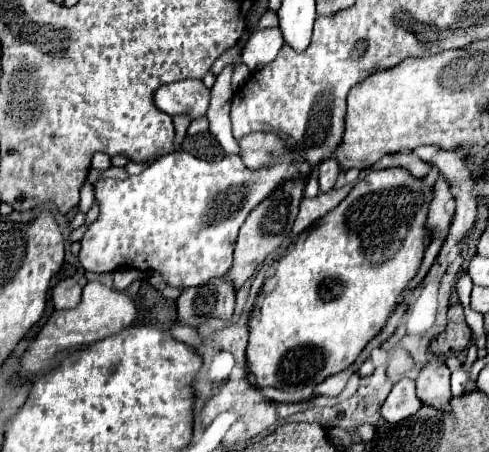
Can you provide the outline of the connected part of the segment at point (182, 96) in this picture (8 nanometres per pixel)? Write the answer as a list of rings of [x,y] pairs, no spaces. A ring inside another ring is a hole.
[[[176,81],[170,85],[162,85],[154,93],[156,107],[170,117],[186,115],[192,121],[206,115],[210,91],[204,87],[202,81]]]

